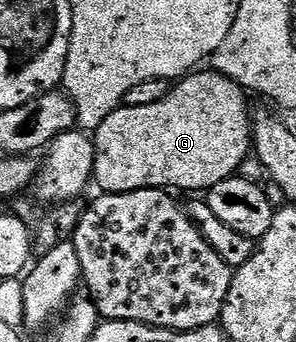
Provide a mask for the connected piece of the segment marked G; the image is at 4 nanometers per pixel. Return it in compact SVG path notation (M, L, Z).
M197 69L176 80L168 93L151 105L118 107L95 132L95 183L107 195L138 191L144 187L205 193L209 188L219 185L219 181L234 178L253 151L253 119L251 111L249 115L248 98L250 96L245 88L226 75L212 69Z

